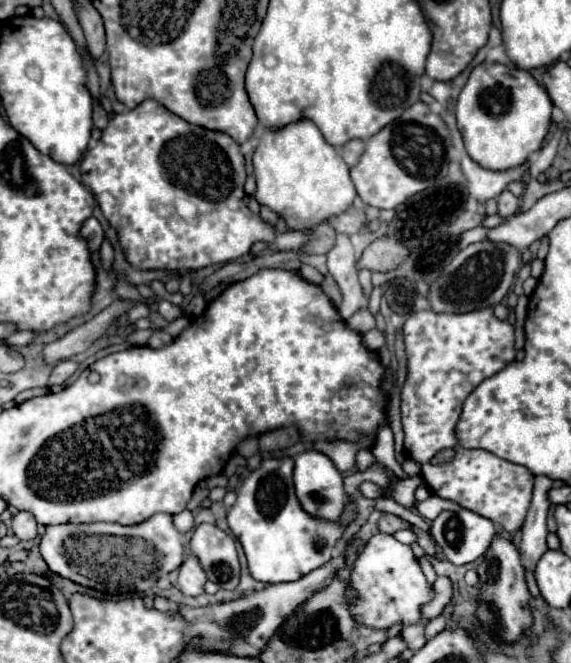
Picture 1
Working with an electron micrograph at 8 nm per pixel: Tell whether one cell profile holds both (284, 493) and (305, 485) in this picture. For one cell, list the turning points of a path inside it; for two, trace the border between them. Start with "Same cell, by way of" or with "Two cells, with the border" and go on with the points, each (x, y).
Two cells, with the border (294, 458), (293, 478), (296, 495), (302, 507), (310, 515), (336, 520), (344, 510), (347, 496)

